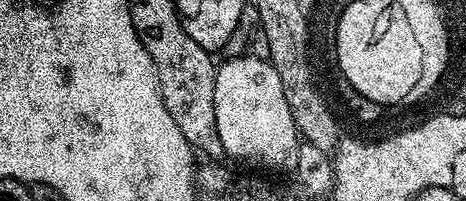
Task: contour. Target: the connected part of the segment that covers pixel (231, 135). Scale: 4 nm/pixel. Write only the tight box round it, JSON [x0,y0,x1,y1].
[215,55,301,168]

